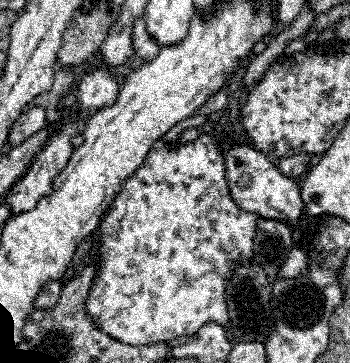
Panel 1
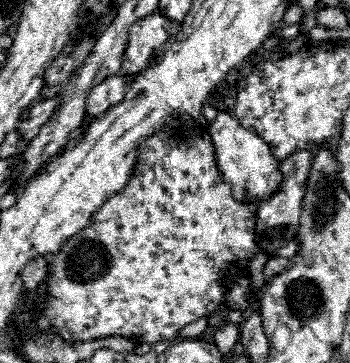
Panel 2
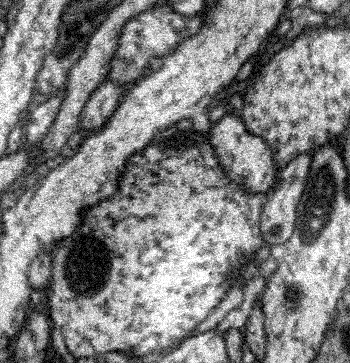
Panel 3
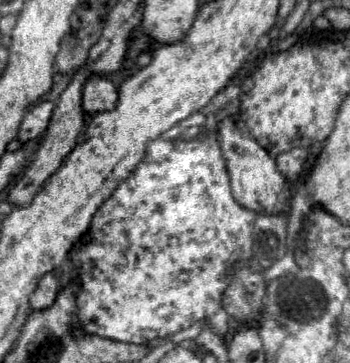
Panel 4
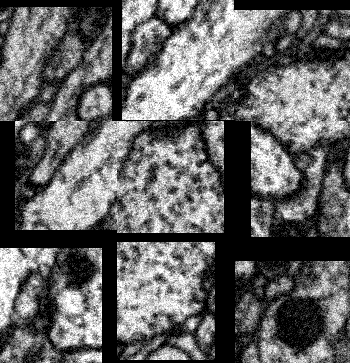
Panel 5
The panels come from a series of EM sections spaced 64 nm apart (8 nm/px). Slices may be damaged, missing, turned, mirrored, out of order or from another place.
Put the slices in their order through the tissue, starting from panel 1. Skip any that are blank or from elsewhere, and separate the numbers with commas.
1, 4, 5, 2, 3

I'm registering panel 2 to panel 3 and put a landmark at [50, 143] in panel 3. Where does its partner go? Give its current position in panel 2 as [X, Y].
[51, 136]

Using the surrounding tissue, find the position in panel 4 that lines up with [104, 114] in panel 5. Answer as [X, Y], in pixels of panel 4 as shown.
[109, 108]

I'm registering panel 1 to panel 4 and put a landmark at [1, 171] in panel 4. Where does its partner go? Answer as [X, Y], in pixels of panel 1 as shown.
[0, 172]

